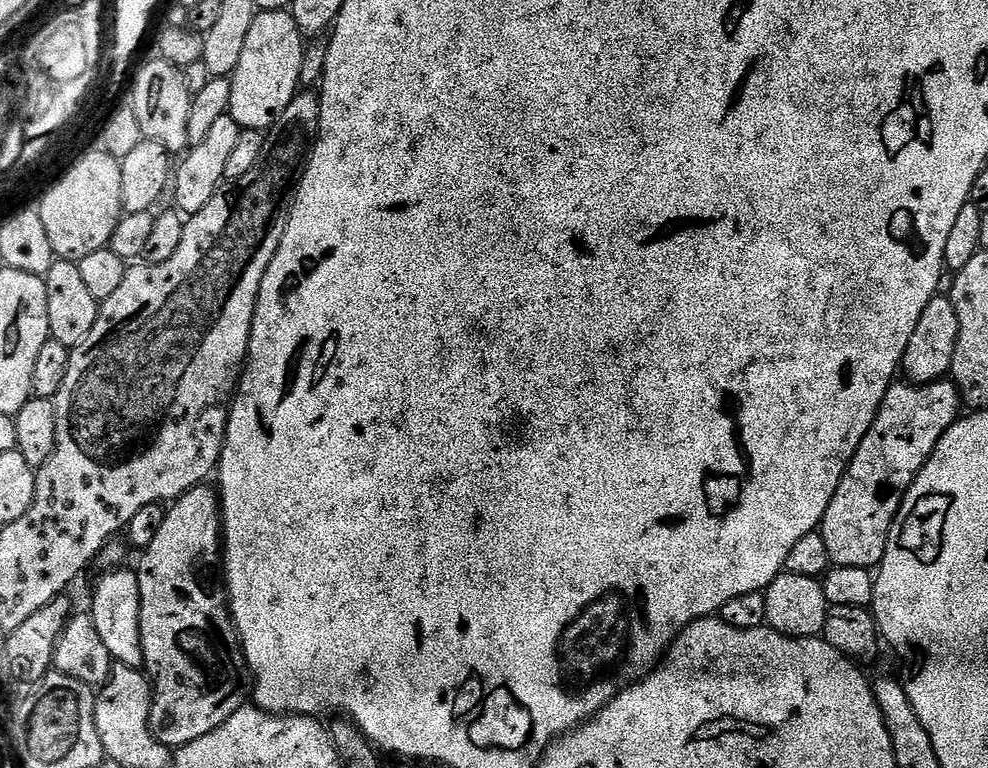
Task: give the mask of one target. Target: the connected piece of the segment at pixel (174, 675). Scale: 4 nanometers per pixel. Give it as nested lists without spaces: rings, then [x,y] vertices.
[[[203,484],[198,487],[190,489],[186,495],[179,496],[177,500],[165,511],[164,521],[162,522],[162,528],[159,530],[158,534],[154,537],[154,542],[150,543],[150,546],[143,549],[142,555],[144,556],[140,560],[140,568],[136,572],[136,577],[138,578],[138,590],[140,591],[140,633],[142,634],[142,650],[144,651],[144,662],[146,665],[146,675],[149,680],[152,681],[152,709],[150,710],[150,730],[154,734],[154,738],[158,742],[167,744],[169,748],[175,750],[184,747],[184,745],[194,742],[198,738],[202,738],[206,734],[210,734],[210,730],[218,730],[218,726],[222,726],[222,722],[226,722],[226,718],[230,718],[235,714],[238,709],[245,707],[247,698],[250,696],[250,673],[248,671],[248,664],[244,661],[244,650],[240,647],[240,636],[236,633],[236,628],[232,624],[232,609],[230,607],[230,601],[228,599],[228,589],[221,577],[218,575],[218,569],[222,564],[222,517],[220,515],[220,498],[217,491],[208,484]]]

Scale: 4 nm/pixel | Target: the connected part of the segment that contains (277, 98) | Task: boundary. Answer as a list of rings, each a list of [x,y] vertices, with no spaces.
[[[257,11],[254,26],[250,26],[250,34],[246,34],[242,58],[238,58],[238,66],[230,77],[232,89],[228,110],[241,129],[267,130],[280,117],[282,110],[290,106],[301,87],[305,47],[306,37],[298,30],[298,22],[294,22],[291,11]]]

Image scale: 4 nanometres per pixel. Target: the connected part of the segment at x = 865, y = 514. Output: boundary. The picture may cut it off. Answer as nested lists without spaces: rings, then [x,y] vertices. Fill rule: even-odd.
[[[951,379],[936,380],[933,384],[900,383],[893,382],[882,398],[878,414],[866,438],[862,438],[842,482],[838,482],[838,490],[834,490],[834,498],[819,526],[820,537],[826,542],[826,550],[835,566],[858,566],[872,570],[882,562],[892,523],[905,494],[916,481],[916,475],[924,469],[926,461],[934,454],[942,434],[950,430],[950,426],[961,415],[962,397]]]

